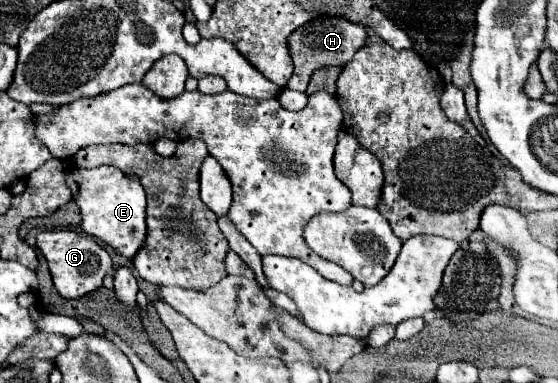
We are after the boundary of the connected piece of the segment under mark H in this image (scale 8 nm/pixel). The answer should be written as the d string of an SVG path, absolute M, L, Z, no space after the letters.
M330 17L314 19L314 21L298 27L288 39L288 49L290 49L290 55L294 61L294 73L292 73L286 87L304 93L308 87L308 81L316 69L320 69L324 65L348 63L352 59L352 55L364 45L366 37L368 37L366 27L350 23L346 19L340 19L340 17L336 17L336 19L330 19Z

